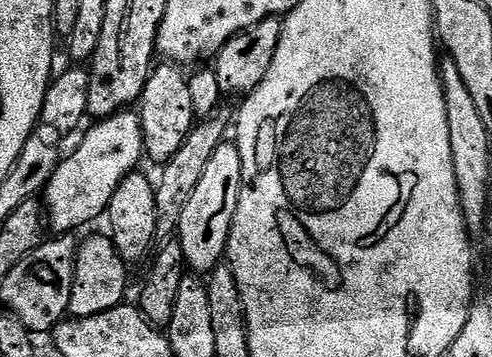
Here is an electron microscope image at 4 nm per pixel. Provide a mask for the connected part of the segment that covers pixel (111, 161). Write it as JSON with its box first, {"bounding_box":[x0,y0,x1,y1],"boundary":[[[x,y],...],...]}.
{"bounding_box":[42,112,145,236],"boundary":[[[121,112],[109,118],[101,118],[88,131],[83,131],[84,139],[76,146],[72,155],[65,157],[58,164],[54,176],[50,176],[47,186],[42,191],[42,201],[46,211],[46,222],[56,229],[60,236],[68,236],[72,230],[80,230],[88,226],[96,217],[103,215],[108,209],[114,192],[118,192],[118,184],[145,157],[144,133],[139,113]]]}

